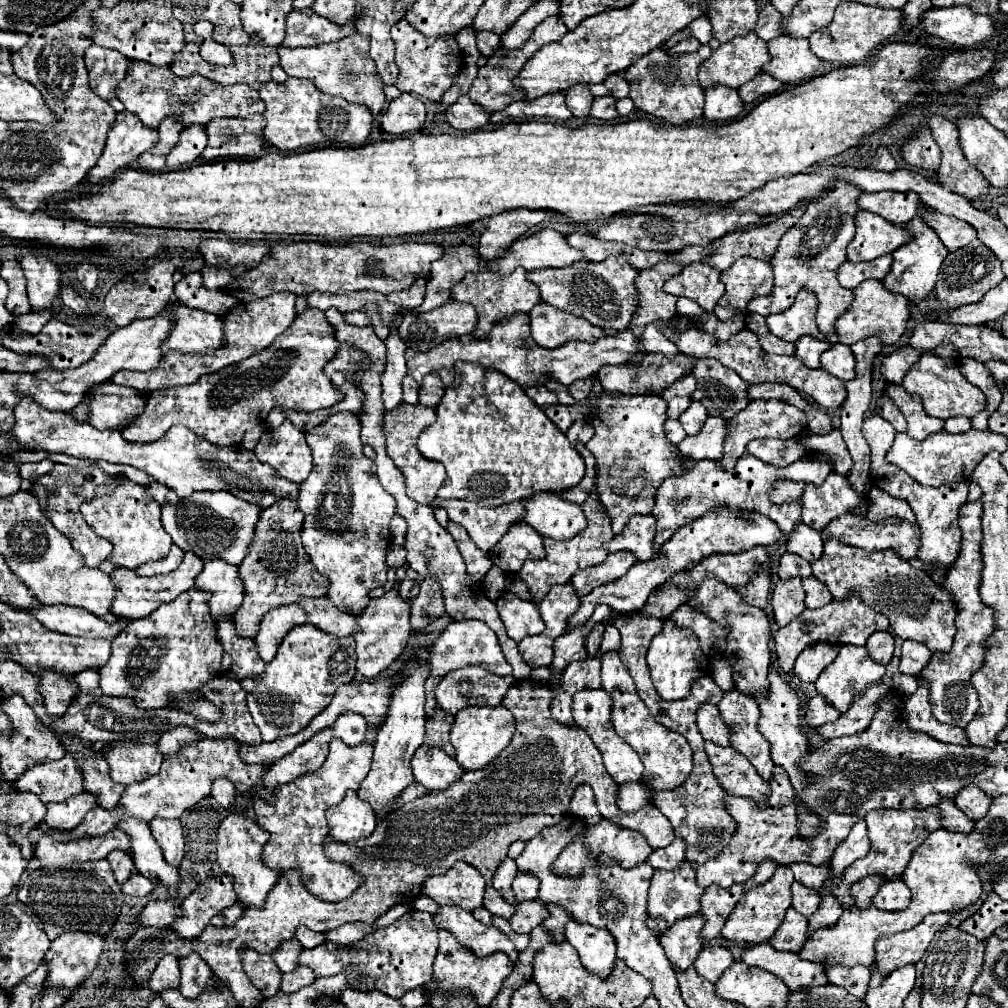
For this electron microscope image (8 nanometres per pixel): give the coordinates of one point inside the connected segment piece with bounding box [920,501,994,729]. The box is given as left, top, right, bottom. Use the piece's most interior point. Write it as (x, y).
(954, 701)

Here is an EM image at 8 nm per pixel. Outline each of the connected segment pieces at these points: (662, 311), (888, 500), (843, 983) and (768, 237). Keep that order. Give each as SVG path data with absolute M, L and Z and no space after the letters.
M674 259L660 261L658 265L638 273L636 289L640 297L640 313L636 313L636 317L632 317L632 325L628 325L628 329L632 329L638 339L648 323L658 319L668 321L676 315L676 297L666 293L662 287L670 277L678 273L680 267Z
M872 487L870 491L870 511L866 517L870 521L884 521L888 517L900 517L910 523L916 523L916 517L912 509L906 505L906 501L898 501L876 487Z
M824 965L824 973L832 985L844 987L848 993L854 997L862 999L868 989L870 981L870 967L864 965L854 965L854 967L844 967L844 965Z
M796 207L796 209L776 217L770 223L748 227L742 231L732 231L712 243L712 249L716 253L706 257L704 261L708 265L716 265L716 269L728 269L742 255L770 261L772 255L776 253L780 237L792 225L796 225L796 221L802 217L802 213L804 213L804 207Z

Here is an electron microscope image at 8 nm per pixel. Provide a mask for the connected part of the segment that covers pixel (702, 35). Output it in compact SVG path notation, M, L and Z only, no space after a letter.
M702 15L702 17L694 19L694 21L688 23L682 31L678 31L674 37L669 38L665 45L672 48L678 41L682 41L682 39L686 39L686 37L694 37L694 39L698 39L702 45L706 45L706 43L712 39L712 25L710 25L708 17Z

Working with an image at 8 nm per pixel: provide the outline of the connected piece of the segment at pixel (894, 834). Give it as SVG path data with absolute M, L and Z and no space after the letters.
M878 809L872 811L864 817L864 821L868 823L868 833L870 833L870 841L872 841L872 849L868 853L868 857L864 859L856 859L852 865L848 865L844 869L844 875L840 877L840 881L832 887L832 895L844 905L850 907L854 905L854 897L850 893L854 881L864 879L868 875L880 875L886 881L892 879L900 879L908 859L912 855L912 851L916 847L920 847L924 843L924 839L928 837L928 833L936 831L940 827L940 809L924 809L924 811L894 811L894 809Z

